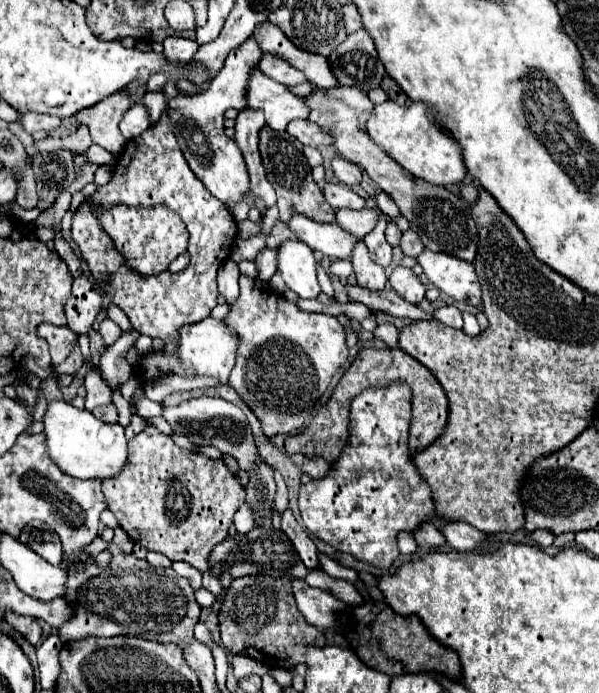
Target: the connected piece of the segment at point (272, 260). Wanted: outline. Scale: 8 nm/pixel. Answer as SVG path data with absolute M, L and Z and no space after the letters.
M261 249L255 257L255 265L259 269L257 279L263 283L269 283L277 271L277 251L275 249Z

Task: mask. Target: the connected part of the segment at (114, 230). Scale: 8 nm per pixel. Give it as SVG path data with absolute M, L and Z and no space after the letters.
M115 205L109 211L97 209L97 215L101 217L103 229L109 231L111 239L115 241L123 257L129 261L129 265L143 275L167 271L169 263L177 255L187 251L189 235L185 223L181 221L181 217L177 217L177 213L165 209L165 205L159 205L157 209L129 209L127 205Z

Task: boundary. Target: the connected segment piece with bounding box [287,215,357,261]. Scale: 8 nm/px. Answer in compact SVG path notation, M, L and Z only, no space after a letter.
M293 215L287 227L299 237L299 241L307 243L313 251L319 251L331 261L347 259L357 243L353 235L343 233L343 229L335 223L317 223L305 215Z

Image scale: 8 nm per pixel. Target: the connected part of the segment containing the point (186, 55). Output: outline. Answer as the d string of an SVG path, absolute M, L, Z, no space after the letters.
M167 37L163 41L163 55L169 57L169 61L189 61L195 57L195 53L199 51L199 43L193 39L185 39L185 37Z

